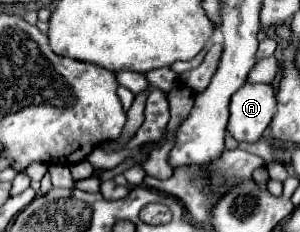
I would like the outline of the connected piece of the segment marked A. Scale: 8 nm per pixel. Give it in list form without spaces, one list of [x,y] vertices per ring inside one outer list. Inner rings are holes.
[[[245,83],[231,97],[227,131],[237,141],[257,141],[277,111],[275,89],[269,83]]]

